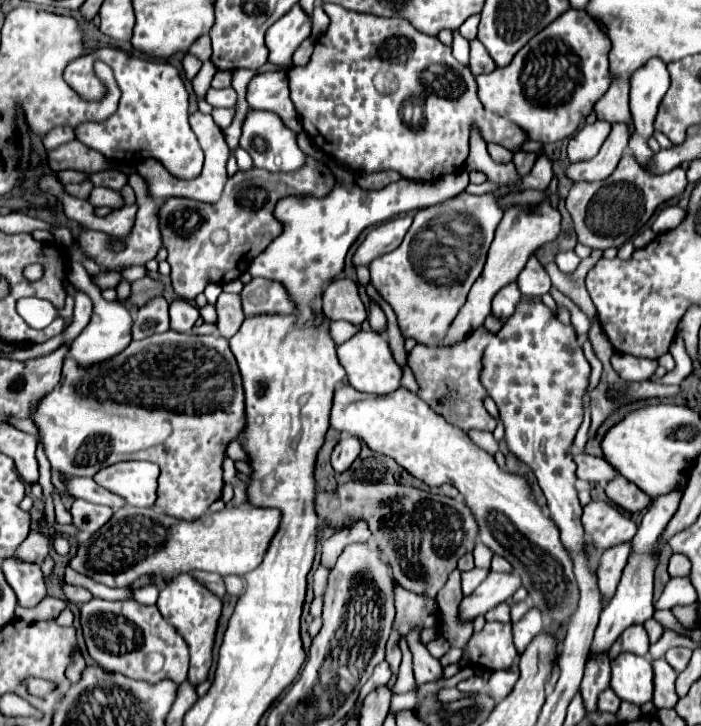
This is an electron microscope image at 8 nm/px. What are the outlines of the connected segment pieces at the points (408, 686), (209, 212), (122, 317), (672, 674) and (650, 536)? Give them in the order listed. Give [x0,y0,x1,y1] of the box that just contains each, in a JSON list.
[[394,640,416,694],[158,156,332,302],[68,262,132,368],[652,660,678,708],[592,490,682,656]]

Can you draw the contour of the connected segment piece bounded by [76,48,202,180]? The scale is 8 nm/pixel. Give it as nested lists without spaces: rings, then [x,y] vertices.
[[[100,48],[88,58],[104,60],[112,66],[122,90],[120,106],[106,122],[86,122],[76,128],[76,138],[126,166],[136,166],[144,158],[164,158],[164,168],[176,178],[196,178],[202,170],[202,150],[188,122],[189,94],[180,74],[168,62],[148,62],[144,58],[126,56],[114,48]]]

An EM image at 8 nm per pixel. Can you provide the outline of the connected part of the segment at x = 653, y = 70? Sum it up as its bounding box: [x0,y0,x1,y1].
[630,58,670,168]

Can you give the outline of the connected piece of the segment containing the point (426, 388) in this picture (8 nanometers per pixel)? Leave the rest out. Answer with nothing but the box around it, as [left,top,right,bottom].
[408,328,496,432]

